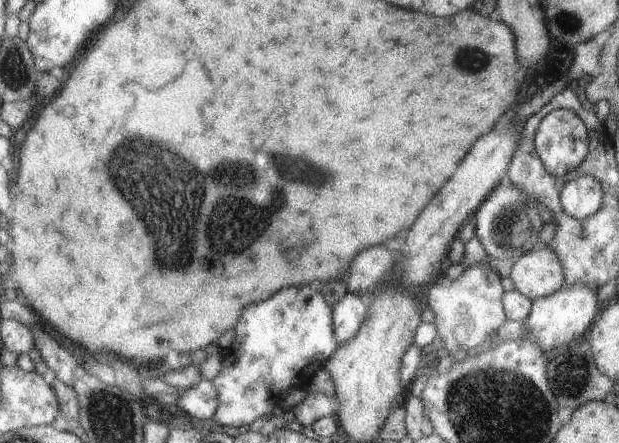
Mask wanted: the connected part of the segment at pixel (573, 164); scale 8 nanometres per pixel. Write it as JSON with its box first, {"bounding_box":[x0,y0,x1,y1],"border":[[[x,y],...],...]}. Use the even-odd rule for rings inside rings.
{"bounding_box":[534,109,590,177],"border":[[[569,109],[551,111],[538,124],[534,136],[534,145],[543,167],[554,177],[560,177],[575,170],[590,151],[587,127],[577,116],[577,113]]]}

